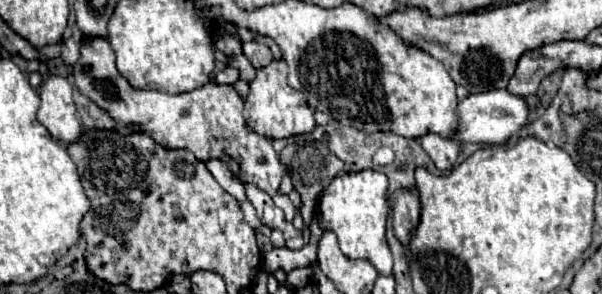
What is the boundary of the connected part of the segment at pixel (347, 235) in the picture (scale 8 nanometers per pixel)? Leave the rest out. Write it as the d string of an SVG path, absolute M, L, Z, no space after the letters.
M379 170L343 172L331 180L331 184L319 196L319 224L323 230L337 234L341 252L351 260L369 260L379 274L391 274L393 256L385 238L385 226L389 216L387 202L389 180Z

